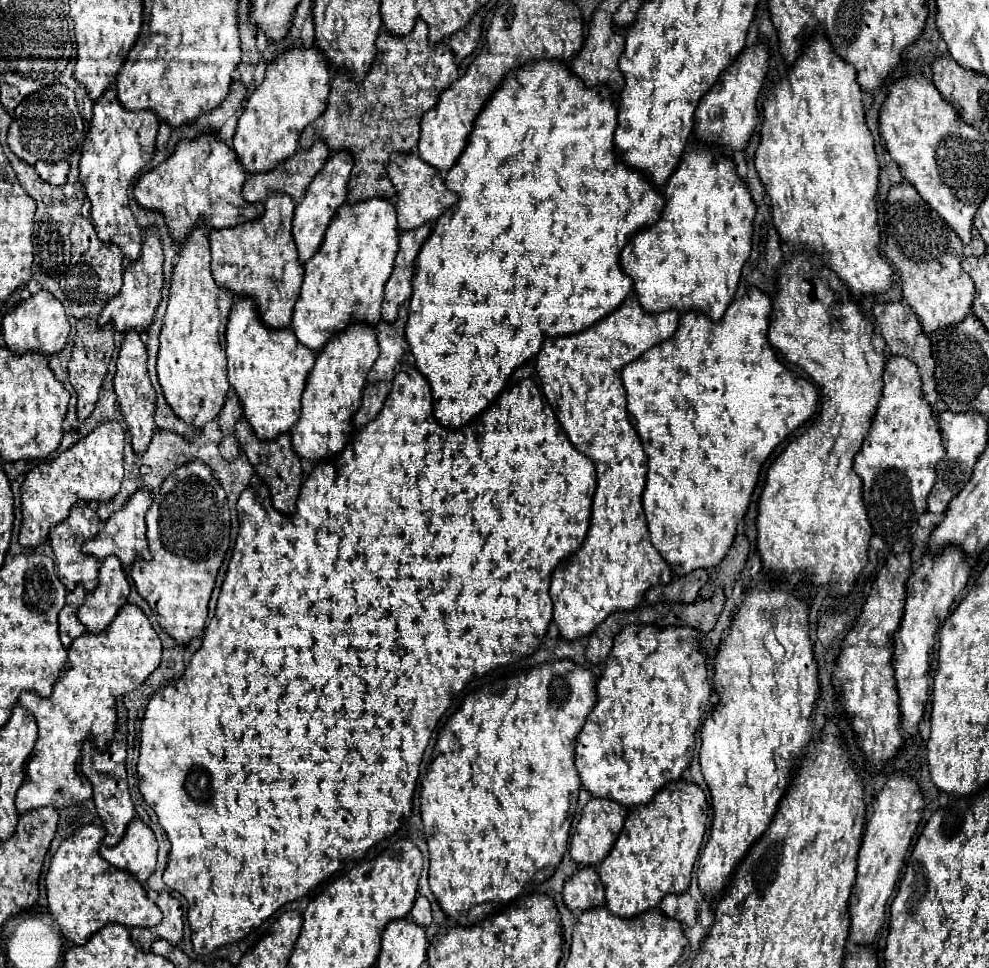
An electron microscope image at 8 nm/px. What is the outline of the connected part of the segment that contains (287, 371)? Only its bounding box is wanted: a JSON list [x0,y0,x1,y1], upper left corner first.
[227,297,315,441]

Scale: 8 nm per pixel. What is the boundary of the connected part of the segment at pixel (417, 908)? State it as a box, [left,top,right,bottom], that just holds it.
[411,895,431,929]

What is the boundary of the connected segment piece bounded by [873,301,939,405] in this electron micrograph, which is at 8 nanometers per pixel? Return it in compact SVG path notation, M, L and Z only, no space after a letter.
M877 301L873 305L873 315L877 319L877 325L881 327L881 335L891 351L891 355L905 355L909 357L921 373L921 381L923 381L923 395L925 399L935 405L939 401L939 395L935 391L935 379L933 379L933 369L935 369L935 361L931 355L931 341L929 337L923 333L923 327L919 323L919 317L915 315L915 311L905 305L905 303L885 303L885 301Z

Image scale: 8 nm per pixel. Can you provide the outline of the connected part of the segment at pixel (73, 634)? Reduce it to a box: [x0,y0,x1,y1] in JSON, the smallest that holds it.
[59,607,85,649]

